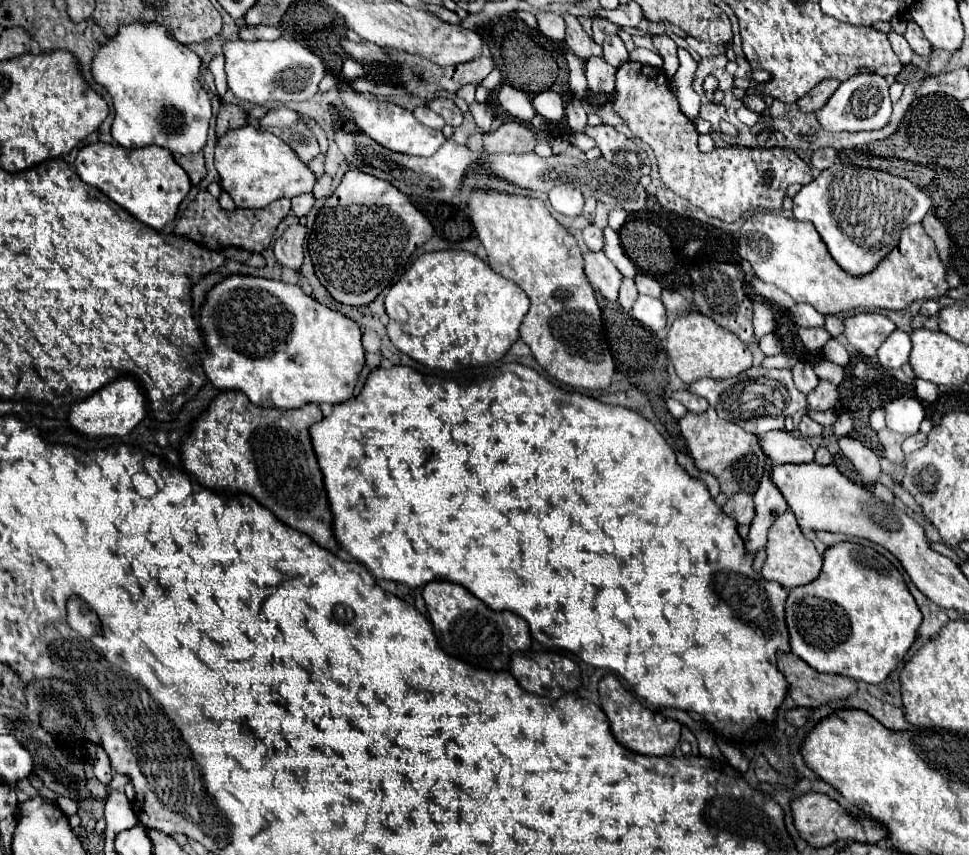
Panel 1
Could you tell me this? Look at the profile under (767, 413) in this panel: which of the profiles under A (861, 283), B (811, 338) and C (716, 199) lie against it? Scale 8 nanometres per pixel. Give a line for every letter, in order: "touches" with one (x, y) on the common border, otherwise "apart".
A: apart
B: apart
C: apart

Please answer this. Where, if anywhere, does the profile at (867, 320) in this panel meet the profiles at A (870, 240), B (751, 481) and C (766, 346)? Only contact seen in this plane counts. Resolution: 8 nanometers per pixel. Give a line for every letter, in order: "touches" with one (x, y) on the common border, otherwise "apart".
A: apart
B: apart
C: apart

